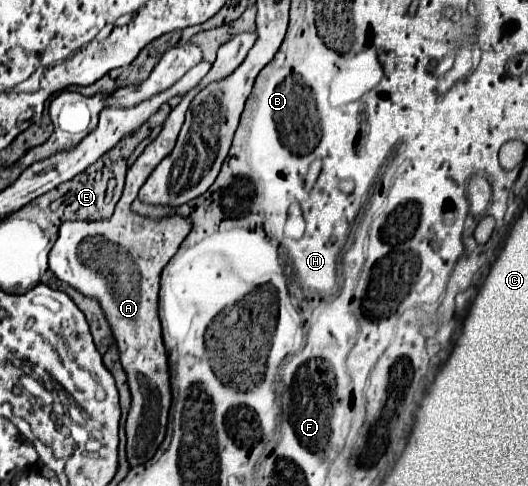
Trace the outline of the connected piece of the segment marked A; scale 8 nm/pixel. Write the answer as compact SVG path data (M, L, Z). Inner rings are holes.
M242 32L232 36L218 48L218 58L212 64L210 72L192 92L188 92L188 96L182 97L176 108L172 108L156 140L152 140L138 156L138 160L128 168L126 186L122 198L116 204L114 214L108 220L64 222L58 230L58 240L50 250L50 270L56 274L56 278L68 282L84 296L96 298L102 304L106 320L110 322L114 338L118 342L122 368L128 374L128 384L132 392L132 408L126 420L126 458L130 468L148 462L166 434L172 392L168 354L162 342L162 326L158 315L160 275L162 268L176 254L176 250L192 230L192 222L180 214L170 214L160 220L154 220L132 212L130 204L136 200L140 186L146 182L146 176L166 154L172 152L176 136L184 122L184 114L196 92L206 88L210 82L222 80L230 72L234 72L242 64L254 42L256 32ZM134 346L138 346L138 382L134 382Z

